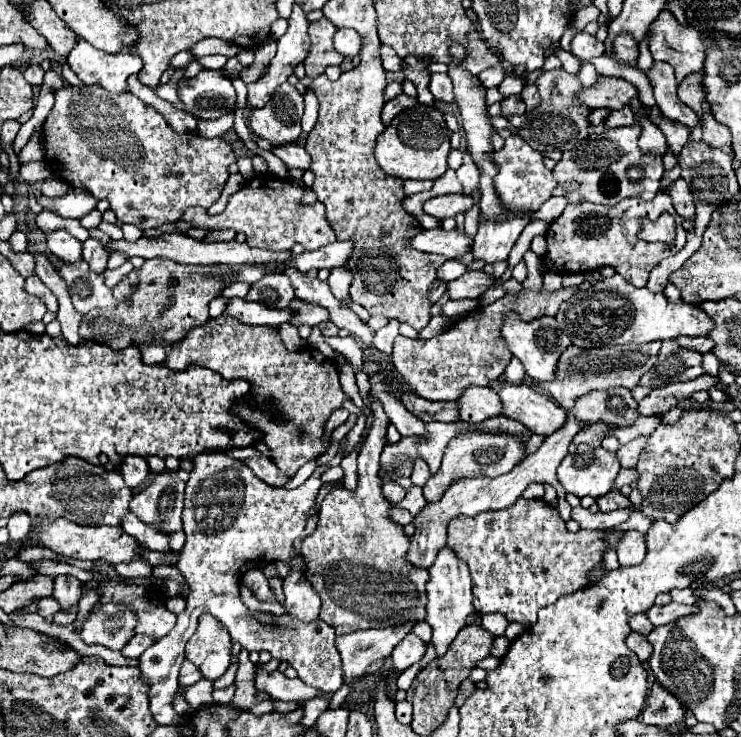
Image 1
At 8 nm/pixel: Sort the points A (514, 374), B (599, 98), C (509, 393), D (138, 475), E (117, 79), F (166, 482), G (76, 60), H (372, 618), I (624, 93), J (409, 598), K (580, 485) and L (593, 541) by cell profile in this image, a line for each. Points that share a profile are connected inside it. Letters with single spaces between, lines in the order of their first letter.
A
B I
C
D
E G
F
H J
K
L

